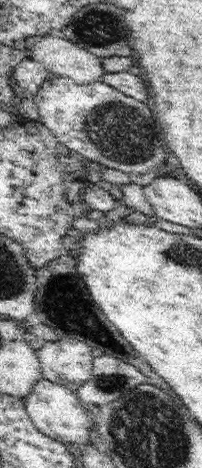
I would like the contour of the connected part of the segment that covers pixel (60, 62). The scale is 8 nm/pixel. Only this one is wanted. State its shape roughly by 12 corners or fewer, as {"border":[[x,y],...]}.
{"border":[[65,35],[42,36],[32,57],[81,85],[99,81],[103,58]]}

